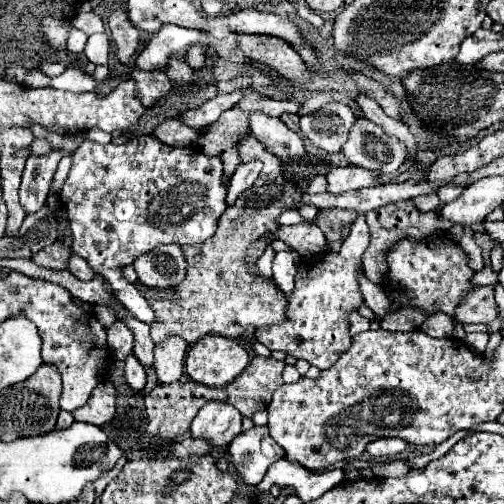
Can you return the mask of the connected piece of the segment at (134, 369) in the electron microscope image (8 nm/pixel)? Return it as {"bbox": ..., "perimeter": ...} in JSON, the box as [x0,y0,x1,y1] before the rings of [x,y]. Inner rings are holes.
{"bbox":[124,356,146,390],"perimeter":[[[128,356],[128,358],[126,358],[124,376],[126,376],[126,382],[128,382],[134,390],[142,390],[144,384],[146,384],[146,372],[144,372],[142,364],[140,364],[134,356]]]}

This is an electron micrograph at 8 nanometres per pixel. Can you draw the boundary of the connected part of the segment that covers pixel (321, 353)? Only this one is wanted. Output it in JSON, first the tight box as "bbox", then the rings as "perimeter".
{"bbox":[256,214,368,370],"perimeter":[[[360,214],[352,224],[348,238],[342,242],[340,252],[320,252],[312,258],[302,258],[294,292],[288,294],[288,322],[284,322],[284,326],[272,326],[272,330],[258,330],[256,338],[264,342],[268,350],[282,350],[294,358],[308,360],[320,370],[330,368],[352,344],[348,316],[364,304],[358,274],[368,244],[368,224],[364,214]]]}

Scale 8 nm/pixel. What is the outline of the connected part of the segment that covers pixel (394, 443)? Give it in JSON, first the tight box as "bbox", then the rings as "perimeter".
{"bbox":[366,438,406,458],"perimeter":[[[378,438],[366,446],[366,452],[374,458],[378,456],[396,456],[406,450],[406,442],[402,438]]]}

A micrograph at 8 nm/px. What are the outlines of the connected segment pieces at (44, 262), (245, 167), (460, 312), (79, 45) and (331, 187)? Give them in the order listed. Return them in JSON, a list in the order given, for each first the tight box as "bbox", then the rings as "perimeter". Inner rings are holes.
[{"bbox":[32,242,72,270],"perimeter":[[[54,242],[50,244],[48,248],[40,250],[38,254],[32,256],[32,260],[42,266],[42,268],[54,268],[54,270],[66,270],[66,264],[68,264],[68,254],[72,250],[62,246],[60,242]]]},{"bbox":[226,160,262,204],"perimeter":[[[254,160],[254,162],[250,162],[250,164],[240,164],[238,170],[234,172],[234,178],[230,180],[228,194],[226,194],[226,202],[228,202],[228,204],[234,204],[234,200],[236,200],[244,190],[252,188],[252,184],[256,182],[260,170],[262,170],[260,160]]]},{"bbox":[454,286,498,324],"perimeter":[[[474,286],[466,292],[464,300],[456,306],[454,318],[464,322],[482,322],[490,324],[498,316],[494,304],[494,288],[492,286]]]},{"bbox":[68,28,86,52],"perimeter":[[[70,28],[70,36],[68,36],[68,50],[70,52],[82,52],[84,50],[84,44],[86,44],[86,34],[82,32],[82,30],[78,30],[78,28]]]},{"bbox":[328,166,380,194],"perimeter":[[[336,166],[328,172],[328,192],[342,194],[350,190],[360,190],[366,186],[380,186],[380,172],[366,170],[360,166]]]}]

